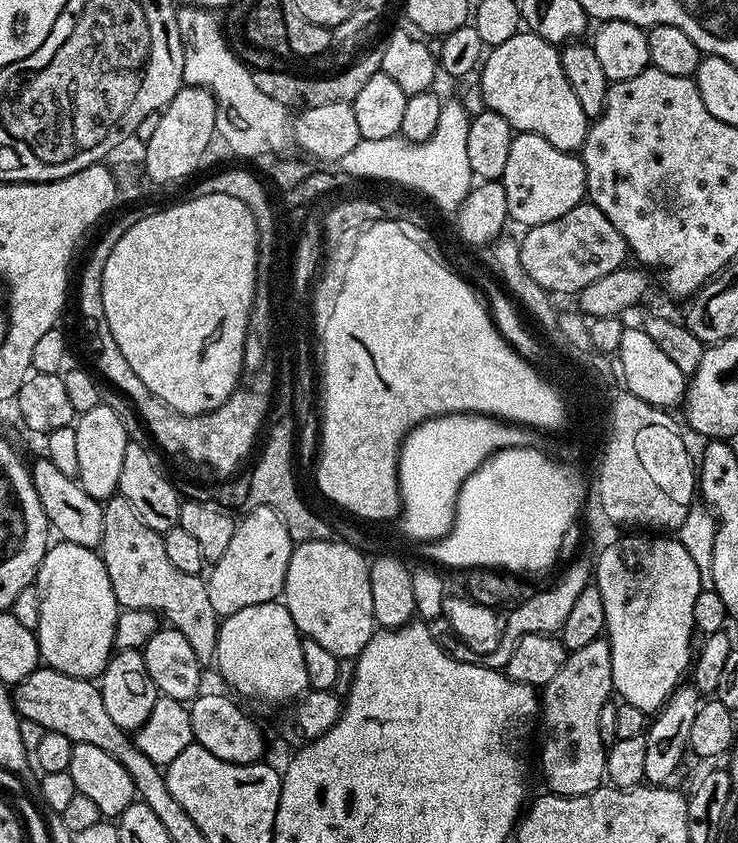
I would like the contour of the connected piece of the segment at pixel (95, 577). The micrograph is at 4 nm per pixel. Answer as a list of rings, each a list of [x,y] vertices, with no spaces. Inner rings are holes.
[[[60,540],[49,547],[36,571],[34,587],[38,590],[38,626],[34,629],[40,647],[40,659],[47,667],[74,678],[95,681],[114,655],[116,643],[116,618],[118,605],[114,598],[114,586],[110,586],[110,574],[106,574],[104,560],[99,551],[86,546],[74,546]]]

